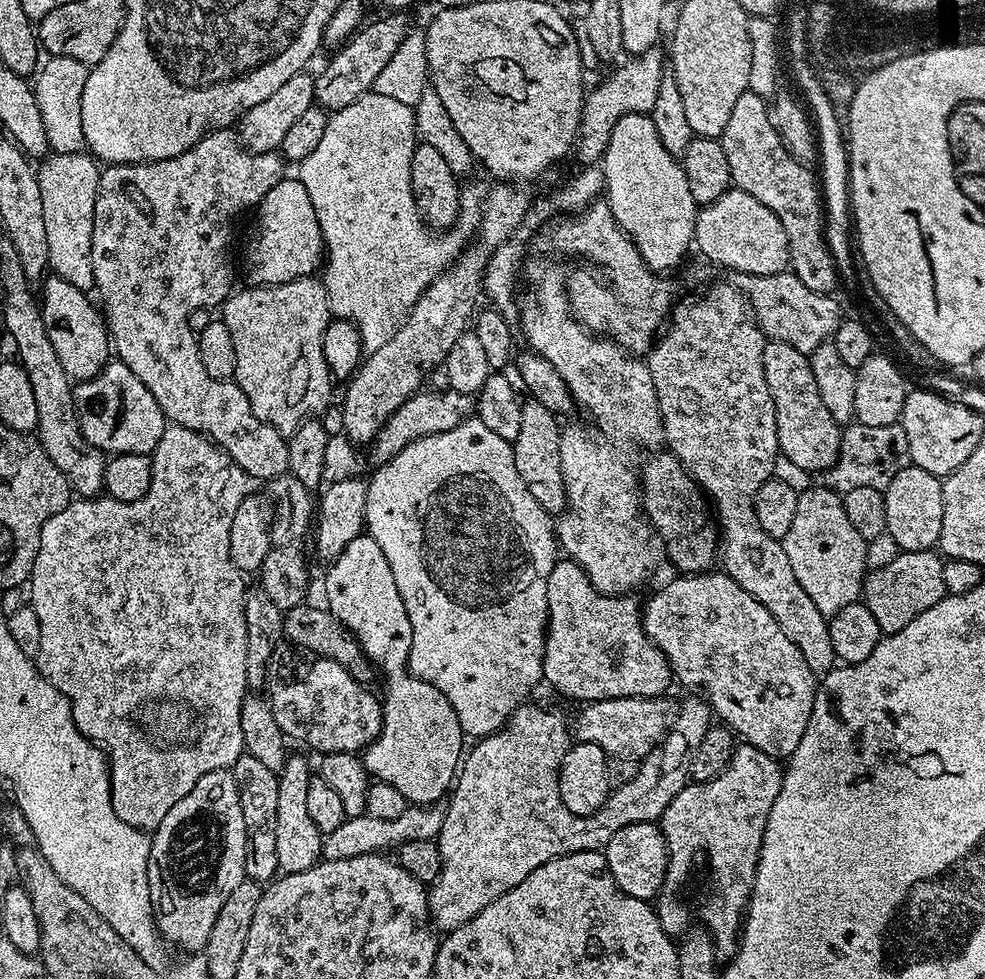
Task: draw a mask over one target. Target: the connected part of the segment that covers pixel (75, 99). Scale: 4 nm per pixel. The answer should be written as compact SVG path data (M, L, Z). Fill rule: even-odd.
M48 56L35 73L34 91L38 102L38 114L42 114L46 142L53 153L74 154L85 151L82 134L82 90L86 86L89 71L89 65L78 62L78 58Z

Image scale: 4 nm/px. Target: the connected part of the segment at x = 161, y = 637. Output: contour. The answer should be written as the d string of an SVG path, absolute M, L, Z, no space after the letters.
M169 423L165 427L158 446L151 452L152 477L150 490L138 502L118 502L104 494L99 498L73 499L54 518L42 526L42 538L38 546L38 558L34 562L30 589L31 608L38 616L41 644L34 663L46 682L61 691L72 707L73 720L78 730L99 746L108 758L108 777L112 783L112 805L114 814L126 822L126 826L141 830L155 830L166 818L170 806L190 790L194 782L211 772L231 769L232 763L245 755L240 718L242 702L249 691L246 678L246 614L244 613L245 573L236 569L230 558L230 525L238 506L250 495L250 478L217 445L201 432L186 426Z

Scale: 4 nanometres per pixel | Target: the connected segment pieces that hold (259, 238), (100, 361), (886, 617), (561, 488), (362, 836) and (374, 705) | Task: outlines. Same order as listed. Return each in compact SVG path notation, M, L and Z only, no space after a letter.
M285 178L262 198L255 209L256 237L244 260L244 276L249 285L285 284L311 277L325 259L324 235L318 226L310 194L299 178Z
M49 275L43 281L43 288L40 305L42 322L46 326L46 338L50 338L58 354L58 362L62 362L62 370L66 370L69 380L73 382L94 378L94 374L103 370L110 359L108 325L104 322L101 309L87 291L66 282L65 278Z
M935 551L902 552L890 566L873 568L865 575L862 602L874 614L881 633L887 634L902 630L909 622L914 622L922 610L930 610L934 602L946 595L946 582L942 582L944 560Z
M527 399L522 408L521 429L518 432L518 438L512 442L514 452L515 466L518 474L526 483L527 489L534 499L551 516L559 515L567 507L565 502L565 484L562 482L561 470L561 425L558 426L557 415L548 410L546 406L537 400Z
M443 803L405 806L398 818L370 818L369 816L350 816L338 826L338 830L323 833L320 842L320 855L326 860L338 858L354 858L371 852L383 853L384 848L395 850L406 842L422 842L435 840L442 830L442 822L446 818L446 807Z
M318 656L309 659L309 664L304 660L280 660L281 658L274 658L268 663L268 679L266 681L266 699L270 710L274 714L274 719L278 722L278 726L284 732L285 736L288 738L293 738L293 736L301 736L306 743L312 748L317 748L317 753L323 754L326 752L355 752L357 754L363 753L364 749L368 745L372 744L378 737L380 737L380 731L384 725L384 710L381 701L378 699L374 693L368 689L361 681L355 680L348 671L342 666L338 666L338 662L334 662L330 658L325 656Z

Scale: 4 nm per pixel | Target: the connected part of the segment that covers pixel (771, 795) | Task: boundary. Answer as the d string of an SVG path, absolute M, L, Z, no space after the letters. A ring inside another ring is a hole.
M737 743L732 749L732 757L726 766L726 770L722 770L722 774L718 774L712 780L702 780L699 782L690 782L680 791L678 798L674 802L670 802L670 806L666 806L663 816L660 817L658 823L660 831L664 834L666 842L666 850L668 851L668 861L666 862L666 878L660 887L660 893L656 895L654 907L658 918L662 922L662 930L666 930L666 934L673 938L683 937L684 933L690 927L688 921L688 912L693 916L693 921L699 922L703 927L708 929L712 936L712 941L716 947L717 957L721 961L727 962L736 955L738 945L742 935L742 925L744 917L748 910L748 900L752 897L752 887L754 886L754 878L756 877L756 867L760 861L760 851L762 850L762 838L766 834L766 822L770 818L770 806L774 806L774 798L778 798L778 790L782 790L782 782L784 781L784 768L781 761L775 756L767 756L762 754L762 750L758 750L753 744Z

